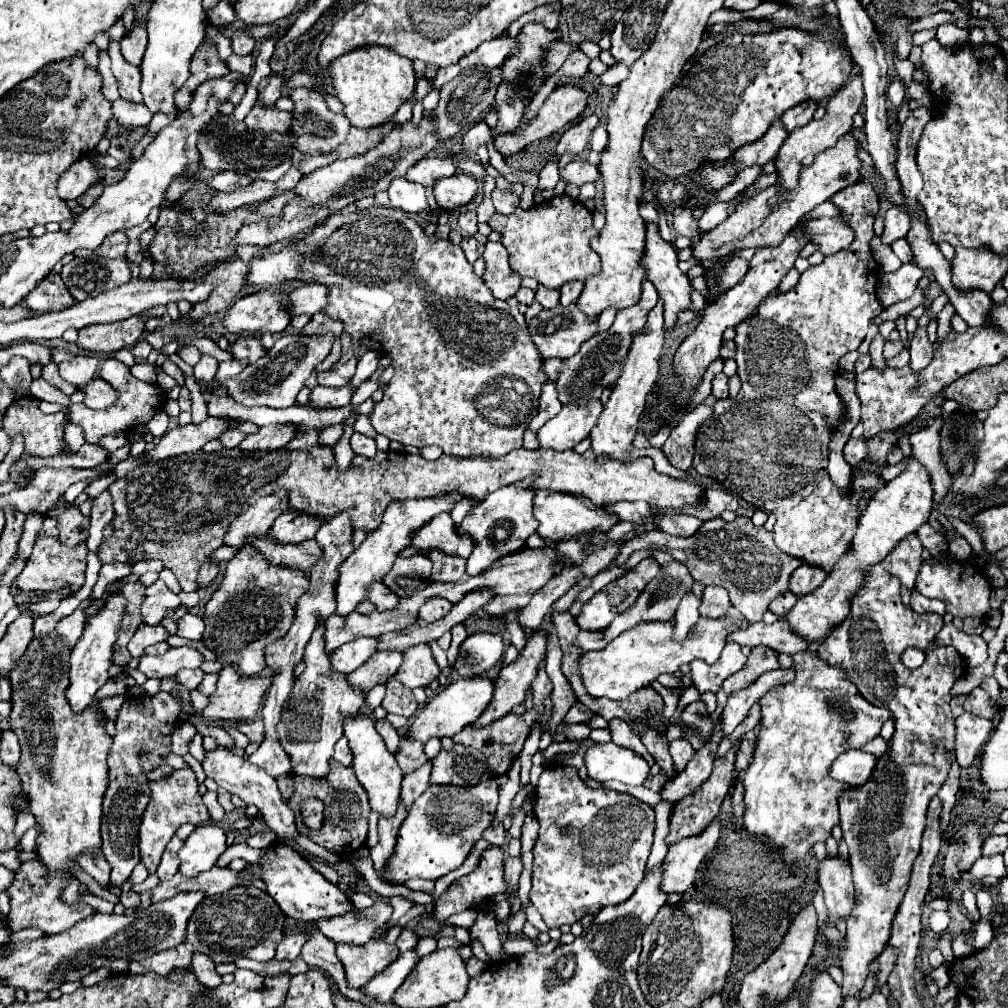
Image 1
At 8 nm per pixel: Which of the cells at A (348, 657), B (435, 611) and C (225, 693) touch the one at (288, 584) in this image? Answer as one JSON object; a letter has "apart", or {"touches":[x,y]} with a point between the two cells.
{"A":"apart","B":"apart","C":{"touches":[242,674]}}

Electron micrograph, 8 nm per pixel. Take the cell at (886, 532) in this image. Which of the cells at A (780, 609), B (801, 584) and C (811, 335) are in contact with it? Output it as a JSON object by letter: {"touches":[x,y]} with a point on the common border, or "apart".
{"A":{"touches":[792,608]},"B":{"touches":[815,587]},"C":{"touches":[848,544]}}

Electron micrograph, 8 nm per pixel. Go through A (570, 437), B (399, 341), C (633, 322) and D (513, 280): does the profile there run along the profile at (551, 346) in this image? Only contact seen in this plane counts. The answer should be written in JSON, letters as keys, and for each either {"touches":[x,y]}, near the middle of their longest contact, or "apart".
{"A":"apart","B":{"touches":[532,342]},"C":{"touches":[570,356]},"D":"apart"}

